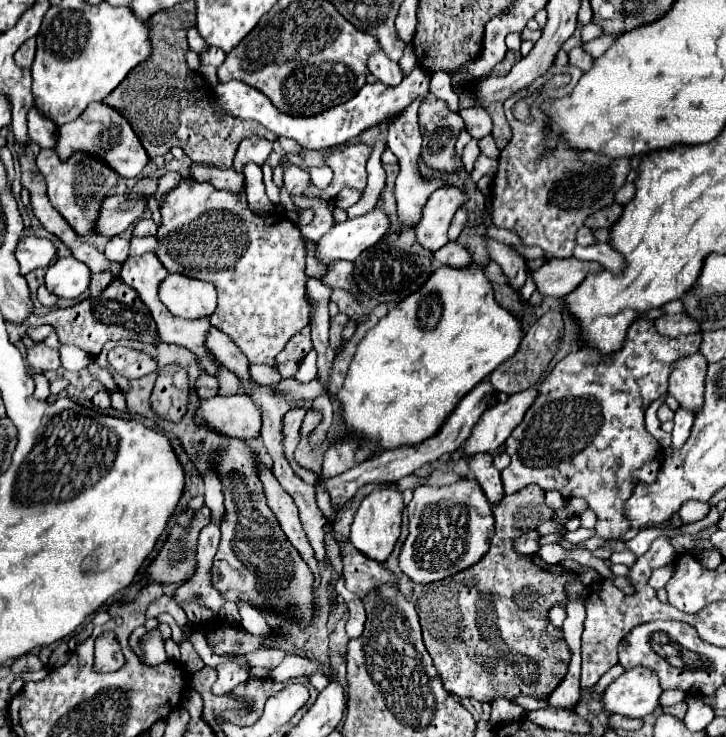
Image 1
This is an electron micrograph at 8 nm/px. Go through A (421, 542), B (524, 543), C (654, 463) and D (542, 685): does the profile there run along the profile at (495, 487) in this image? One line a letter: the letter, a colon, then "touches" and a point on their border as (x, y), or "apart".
A: touches (481, 489)
B: apart
C: touches (502, 483)
D: touches (499, 501)

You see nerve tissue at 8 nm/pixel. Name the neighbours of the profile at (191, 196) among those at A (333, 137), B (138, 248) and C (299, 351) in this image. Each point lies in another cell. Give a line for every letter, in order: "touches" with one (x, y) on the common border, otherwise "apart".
A: apart
B: touches (156, 243)
C: touches (287, 342)

